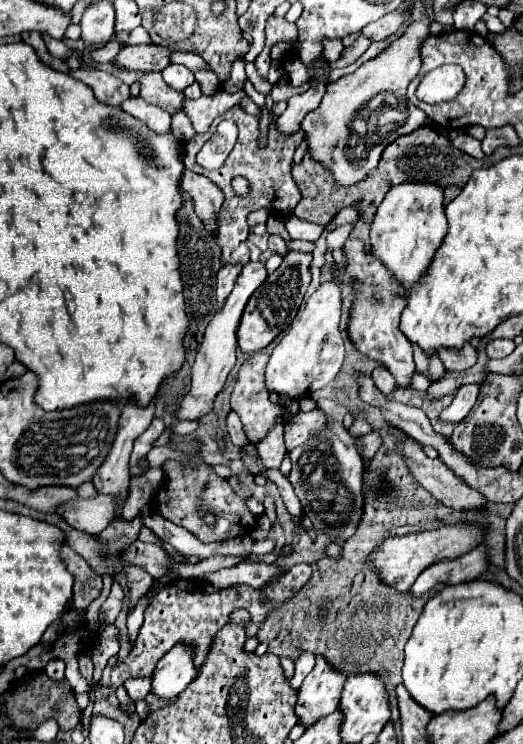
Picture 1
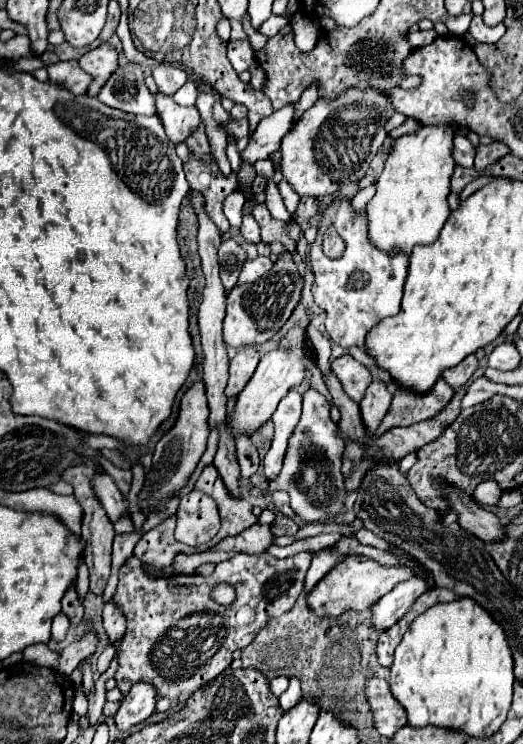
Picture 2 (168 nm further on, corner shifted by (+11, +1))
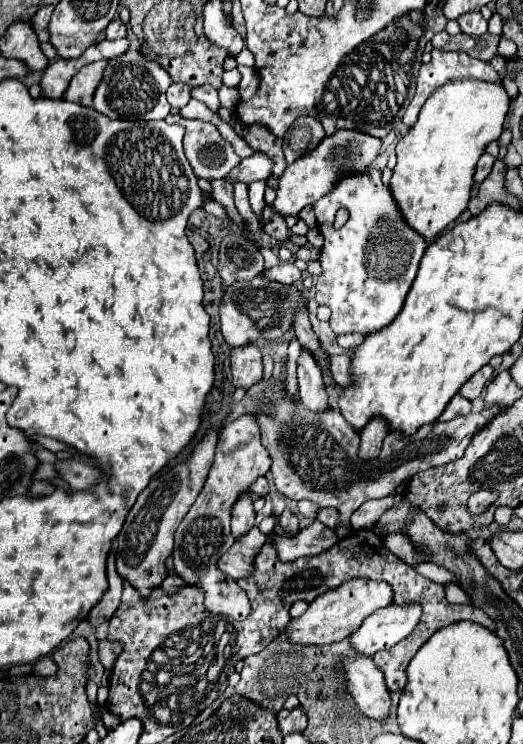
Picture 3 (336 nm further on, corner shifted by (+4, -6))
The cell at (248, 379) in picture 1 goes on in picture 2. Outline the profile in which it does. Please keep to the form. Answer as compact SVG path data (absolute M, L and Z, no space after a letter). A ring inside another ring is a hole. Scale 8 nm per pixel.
M244 347L242 351L236 353L234 359L230 359L230 377L228 377L228 387L226 387L226 397L238 395L244 385L250 381L260 357L258 351L252 347Z

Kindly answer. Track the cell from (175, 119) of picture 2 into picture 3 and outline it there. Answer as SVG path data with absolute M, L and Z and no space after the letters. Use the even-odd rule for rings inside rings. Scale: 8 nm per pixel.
M169 114L165 122L185 128L183 150L199 178L225 178L239 164L241 158L211 122L189 120L181 114Z

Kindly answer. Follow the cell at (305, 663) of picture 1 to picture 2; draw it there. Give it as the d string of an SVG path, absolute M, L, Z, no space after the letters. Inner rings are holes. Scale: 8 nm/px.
M296 677L290 679L290 687L286 693L280 695L280 709L282 711L288 711L292 709L294 705L298 705L298 701L302 699L302 691L300 691L300 681Z

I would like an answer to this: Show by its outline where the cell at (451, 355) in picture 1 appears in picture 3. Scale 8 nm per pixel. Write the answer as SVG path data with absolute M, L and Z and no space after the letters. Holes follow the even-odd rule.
M487 364L487 366L483 366L477 374L473 374L473 376L461 386L459 394L465 396L467 400L475 400L475 398L481 394L481 390L485 388L485 384L487 384L491 378L493 378L493 368Z

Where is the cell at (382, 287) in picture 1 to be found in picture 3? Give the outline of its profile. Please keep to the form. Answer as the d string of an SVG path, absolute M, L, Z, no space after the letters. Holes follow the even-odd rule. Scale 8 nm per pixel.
M369 168L365 174L343 178L335 186L335 192L323 196L323 200L317 200L313 204L313 210L319 222L319 232L325 238L323 248L319 252L319 264L323 272L315 280L315 300L317 304L331 308L329 322L331 322L333 332L337 336L351 334L351 332L359 332L367 336L371 332L379 332L387 328L395 320L395 316L403 310L407 292L415 280L427 242L417 232L411 232L411 228L403 224L403 220L399 220L399 212L395 212L395 206L391 204L389 188L383 186L381 174L373 168ZM339 208L349 210L349 222L341 230L335 230L333 218Z

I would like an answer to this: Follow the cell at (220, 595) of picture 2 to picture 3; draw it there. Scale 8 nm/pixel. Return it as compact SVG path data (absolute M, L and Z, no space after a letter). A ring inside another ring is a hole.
M243 414L237 420L229 422L221 430L215 462L207 476L205 488L201 490L195 504L185 514L183 522L175 532L175 548L173 548L175 572L183 578L185 584L203 588L205 606L213 614L225 614L225 616L231 616L233 620L245 620L249 614L251 604L243 588L239 588L237 582L229 582L229 578L223 576L223 572L219 572L215 564L235 542L229 530L231 504L235 502L235 496L239 492L249 490L249 484L253 484L255 478L265 476L269 468L271 468L271 458L265 446L261 444L261 430L259 430L257 416Z

